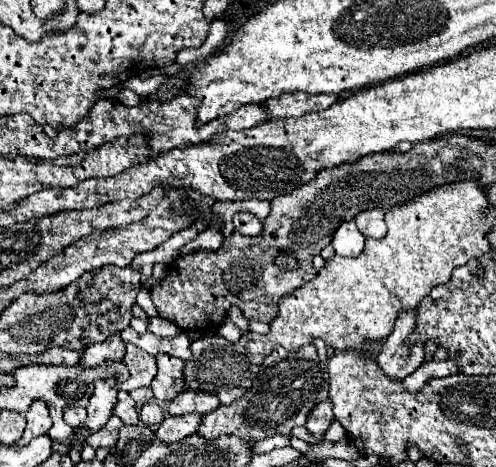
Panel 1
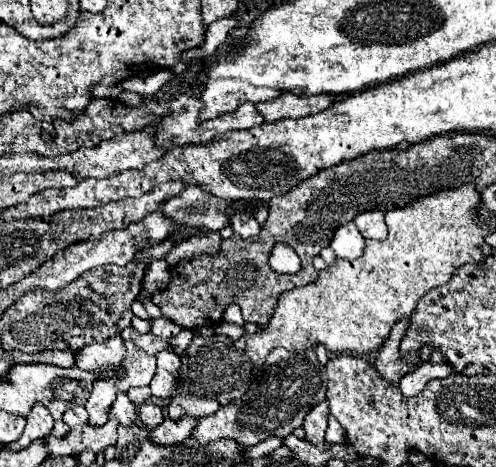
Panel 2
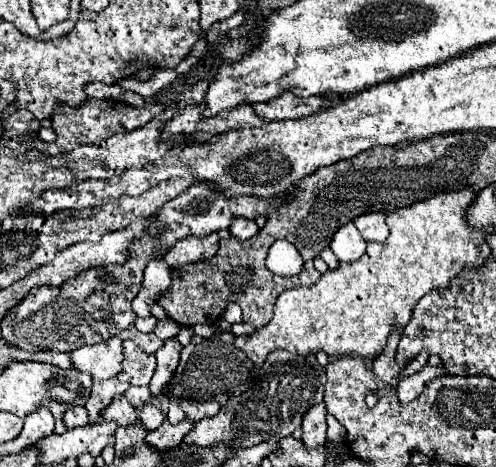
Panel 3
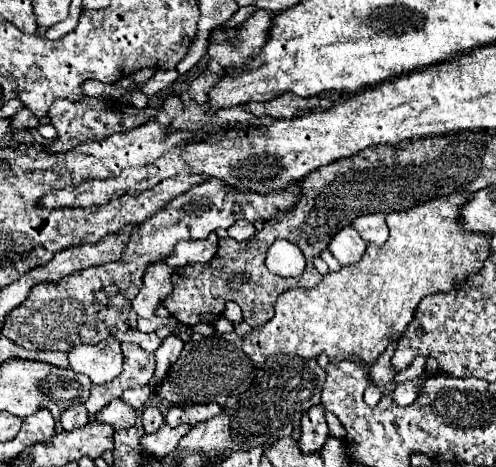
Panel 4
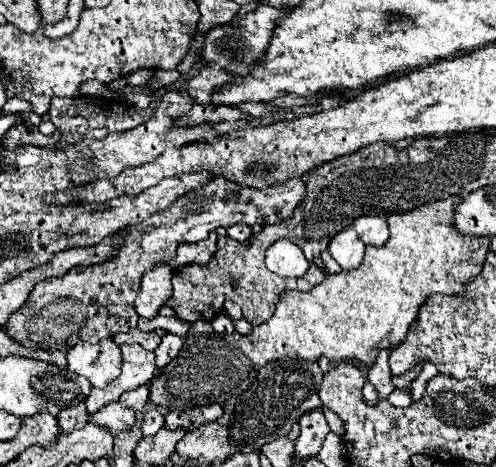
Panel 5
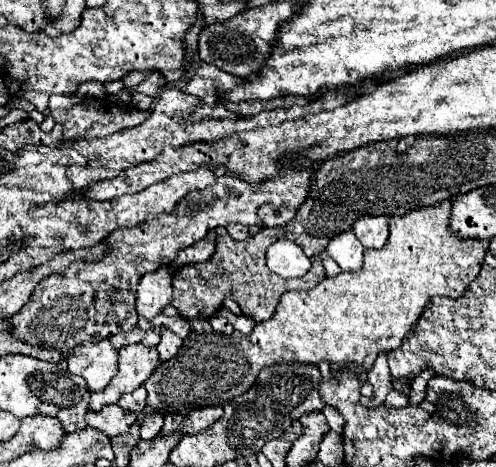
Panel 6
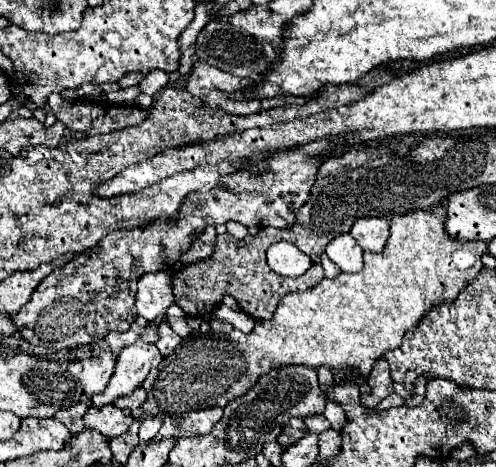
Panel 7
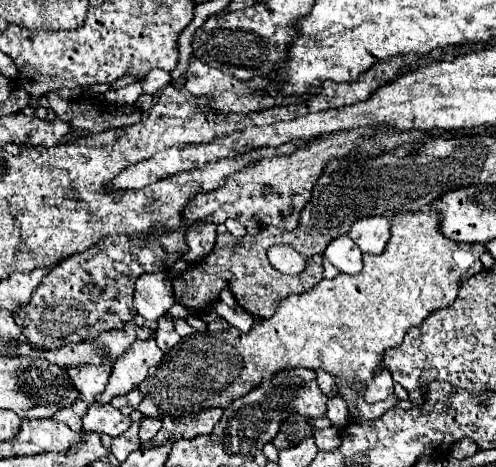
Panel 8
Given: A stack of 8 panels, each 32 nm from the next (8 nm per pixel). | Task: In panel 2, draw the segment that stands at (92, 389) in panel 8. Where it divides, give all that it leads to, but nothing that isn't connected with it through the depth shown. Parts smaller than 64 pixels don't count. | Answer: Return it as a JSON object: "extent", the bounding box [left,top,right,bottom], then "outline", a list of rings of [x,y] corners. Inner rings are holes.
{"extent":[76,334,124,378],"outline":[[[116,334],[102,344],[84,346],[76,356],[76,366],[80,370],[100,374],[100,378],[110,378],[120,368],[122,358],[124,358],[124,340],[120,338],[120,334]]]}

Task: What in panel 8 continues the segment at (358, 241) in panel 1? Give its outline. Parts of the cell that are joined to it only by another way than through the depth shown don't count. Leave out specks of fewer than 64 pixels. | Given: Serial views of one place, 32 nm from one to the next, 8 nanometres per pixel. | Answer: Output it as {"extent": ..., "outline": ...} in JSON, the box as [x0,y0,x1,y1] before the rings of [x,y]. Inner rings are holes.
{"extent":[324,234,362,274],"outline":[[[348,234],[332,240],[324,256],[344,274],[358,274],[362,270],[362,252]]]}

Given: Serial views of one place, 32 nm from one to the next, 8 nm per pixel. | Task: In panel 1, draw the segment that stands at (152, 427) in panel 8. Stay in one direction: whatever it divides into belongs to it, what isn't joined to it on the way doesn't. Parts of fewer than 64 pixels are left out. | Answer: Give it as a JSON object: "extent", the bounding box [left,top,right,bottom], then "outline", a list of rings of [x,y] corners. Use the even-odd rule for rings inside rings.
{"extent":[140,402,164,426],"outline":[[[148,402],[140,408],[140,420],[148,426],[156,426],[164,420],[164,414],[162,414],[162,408],[156,404],[156,402]]]}

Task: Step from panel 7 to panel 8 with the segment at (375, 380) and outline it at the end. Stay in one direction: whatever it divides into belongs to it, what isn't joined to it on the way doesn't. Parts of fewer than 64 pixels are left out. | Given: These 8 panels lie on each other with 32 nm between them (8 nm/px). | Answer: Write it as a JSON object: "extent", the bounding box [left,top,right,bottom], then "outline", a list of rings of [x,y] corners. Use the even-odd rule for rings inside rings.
{"extent":[364,362,394,404],"outline":[[[382,362],[380,372],[366,384],[366,392],[364,392],[364,400],[368,400],[368,404],[386,400],[390,394],[394,392],[394,380],[386,368],[386,364]]]}

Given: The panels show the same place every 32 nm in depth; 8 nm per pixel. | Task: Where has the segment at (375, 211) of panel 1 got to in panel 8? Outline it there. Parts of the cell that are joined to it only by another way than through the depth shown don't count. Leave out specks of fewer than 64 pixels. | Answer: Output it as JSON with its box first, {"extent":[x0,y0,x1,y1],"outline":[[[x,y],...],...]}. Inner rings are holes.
{"extent":[350,216,390,254],"outline":[[[384,216],[360,218],[352,224],[350,238],[360,246],[362,252],[382,254],[390,238],[390,222]]]}

